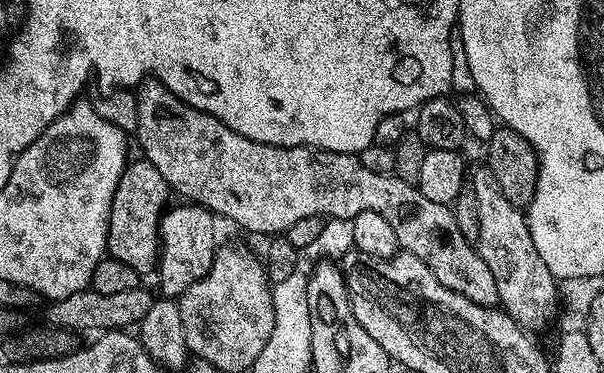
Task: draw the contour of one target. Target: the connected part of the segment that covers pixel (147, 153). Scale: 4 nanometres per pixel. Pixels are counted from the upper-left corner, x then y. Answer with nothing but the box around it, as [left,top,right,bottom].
[134,77,499,307]

